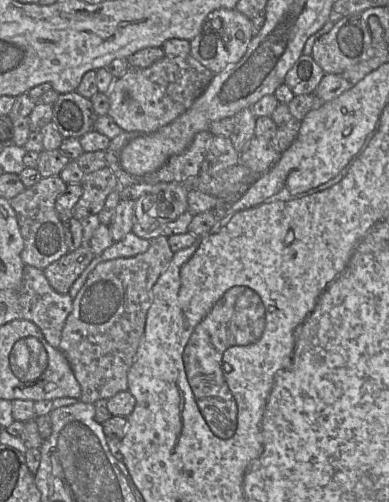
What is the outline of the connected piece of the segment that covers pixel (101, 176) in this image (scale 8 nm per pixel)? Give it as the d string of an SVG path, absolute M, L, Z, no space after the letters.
M109 167L86 174L81 182L83 193L74 207L74 217L82 220L102 210L108 195L120 189L115 174Z

